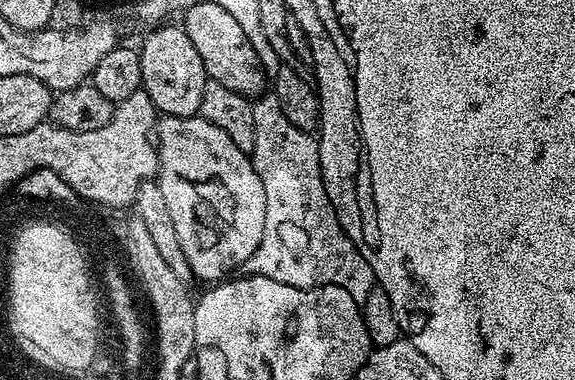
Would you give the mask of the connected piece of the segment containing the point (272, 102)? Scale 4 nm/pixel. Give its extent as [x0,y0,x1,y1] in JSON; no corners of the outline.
[251,94,375,304]

